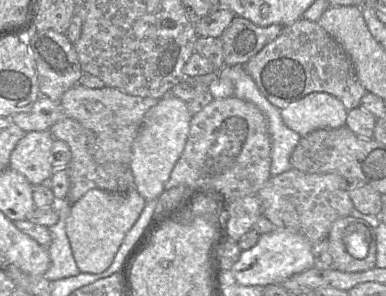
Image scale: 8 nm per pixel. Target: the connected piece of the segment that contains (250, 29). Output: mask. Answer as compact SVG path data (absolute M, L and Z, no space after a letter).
M235 16L219 37L223 45L225 66L244 65L263 47L276 39L283 26L255 25L250 20Z

